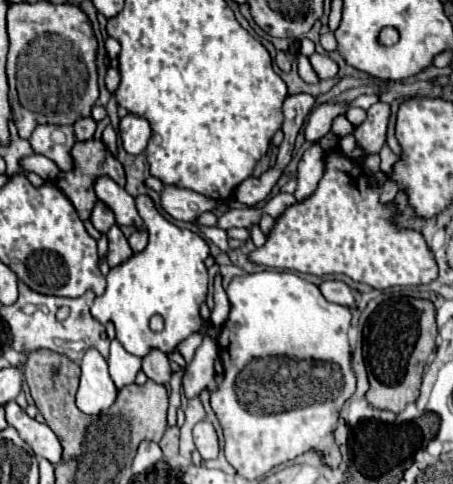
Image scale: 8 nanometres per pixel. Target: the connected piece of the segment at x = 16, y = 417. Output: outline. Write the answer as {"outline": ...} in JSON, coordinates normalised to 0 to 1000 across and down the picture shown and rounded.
{"outline":[[[33,826],[11,835],[11,855],[20,880],[38,884],[46,905],[68,921],[79,942],[108,950],[124,961],[135,950],[135,917],[121,893],[104,876],[86,876],[82,868],[64,864]]]}

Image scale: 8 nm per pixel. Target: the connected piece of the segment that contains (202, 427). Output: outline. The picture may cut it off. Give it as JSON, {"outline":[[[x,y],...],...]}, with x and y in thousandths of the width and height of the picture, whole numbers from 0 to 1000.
{"outline":[[[448,868],[439,872],[430,884],[426,884],[426,909],[430,909],[430,921],[439,930],[439,938],[453,946],[453,950],[466,950],[466,946],[479,946],[483,938],[483,921],[479,921],[479,897],[475,897],[475,884],[461,868]]]}

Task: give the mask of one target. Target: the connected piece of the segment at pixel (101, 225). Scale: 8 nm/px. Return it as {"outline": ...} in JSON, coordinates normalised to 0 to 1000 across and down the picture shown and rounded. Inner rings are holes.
{"outline":[[[214,417],[205,438],[201,438],[201,463],[219,475],[219,479],[236,479],[249,463],[254,463],[254,446],[249,438],[227,421],[227,417]]]}

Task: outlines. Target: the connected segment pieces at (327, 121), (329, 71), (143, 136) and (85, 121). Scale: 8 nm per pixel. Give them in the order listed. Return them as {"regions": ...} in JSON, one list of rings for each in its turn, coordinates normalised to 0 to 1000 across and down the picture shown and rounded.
{"regions":[[[[709,215],[691,227],[691,236],[682,240],[673,267],[673,283],[682,291],[698,291],[713,285],[717,277],[731,271],[735,244],[744,236],[762,236],[766,215],[740,215],[740,223],[731,215]]],[[[695,107],[695,112],[682,116],[682,124],[687,124],[691,145],[704,153],[704,161],[744,161],[748,140],[744,140],[744,132],[726,116],[713,116],[713,112]]],[[[276,236],[263,248],[263,277],[272,289],[272,306],[285,318],[311,318],[325,306],[333,264],[329,252],[302,236]]],[[[179,244],[179,248],[170,248],[161,256],[161,264],[166,264],[166,285],[174,293],[192,293],[210,277],[210,252],[205,252],[205,244]]]]}

